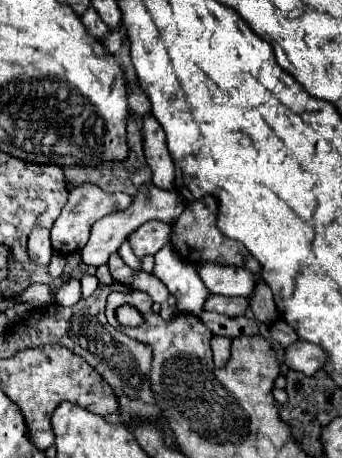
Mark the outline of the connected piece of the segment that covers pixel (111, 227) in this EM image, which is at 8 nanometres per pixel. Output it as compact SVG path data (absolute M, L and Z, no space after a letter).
M154 184L144 186L142 190L138 190L138 196L134 196L132 206L128 206L126 210L120 210L120 212L114 212L114 214L104 216L102 220L98 220L92 226L90 240L88 240L88 244L80 252L82 254L82 262L88 264L88 266L94 266L94 268L106 264L108 262L108 256L114 254L122 246L122 242L126 240L126 236L130 232L134 232L138 226L142 226L148 220L160 220L160 222L166 222L166 224L174 224L178 220L178 214L182 214L184 206L186 206L186 202L182 200L180 194L160 190Z

